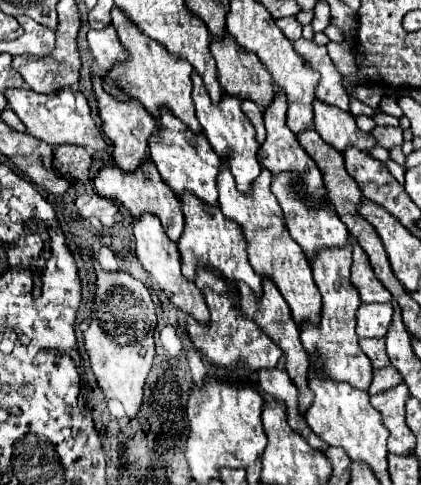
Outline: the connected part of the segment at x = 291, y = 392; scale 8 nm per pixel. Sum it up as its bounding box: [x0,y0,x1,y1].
[258,356,324,450]

